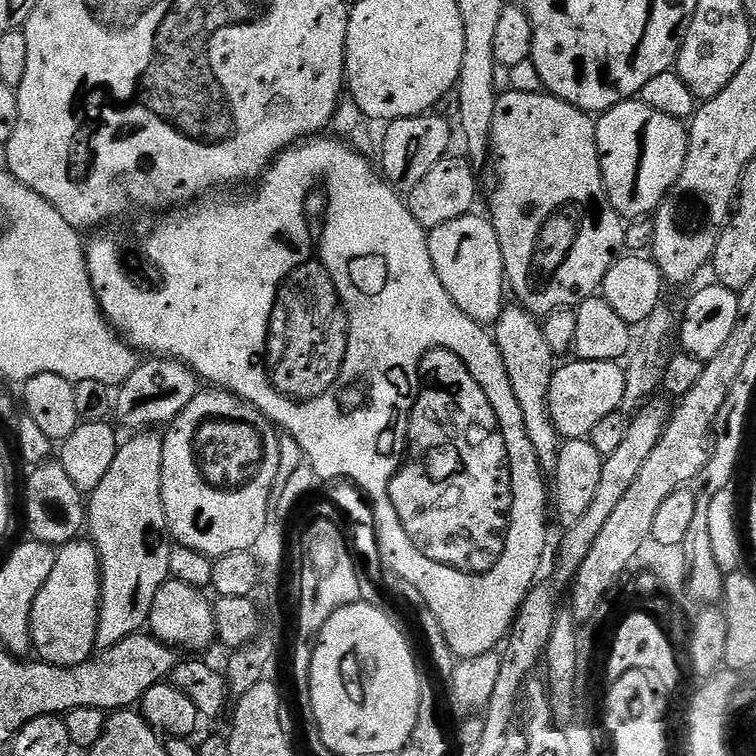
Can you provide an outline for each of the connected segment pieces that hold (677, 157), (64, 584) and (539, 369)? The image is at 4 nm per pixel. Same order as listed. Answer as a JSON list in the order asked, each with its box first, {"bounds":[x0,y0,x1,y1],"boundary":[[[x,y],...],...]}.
[{"bounds":[596,98,688,222],"boundary":[[[633,98],[596,120],[596,145],[612,209],[625,221],[636,222],[651,217],[678,182],[688,153],[688,128],[683,119],[662,114]]]},{"bounds":[32,538,100,668],"boundary":[[[77,538],[57,551],[54,570],[38,590],[32,607],[32,647],[45,664],[73,668],[86,662],[96,648],[100,617],[100,556],[88,538]]]},{"bounds":[494,306,562,473],"boundary":[[[512,306],[505,307],[494,325],[494,339],[498,350],[502,354],[502,362],[506,366],[506,374],[510,374],[510,386],[514,390],[514,398],[518,398],[518,410],[522,410],[522,422],[526,426],[526,434],[530,438],[530,446],[534,446],[534,454],[545,473],[555,473],[560,463],[562,437],[552,421],[550,410],[548,409],[548,391],[550,390],[550,382],[554,371],[554,363],[552,364],[554,353],[546,342],[546,334],[541,321],[533,316],[531,312],[519,306],[513,306],[513,308]]]}]

